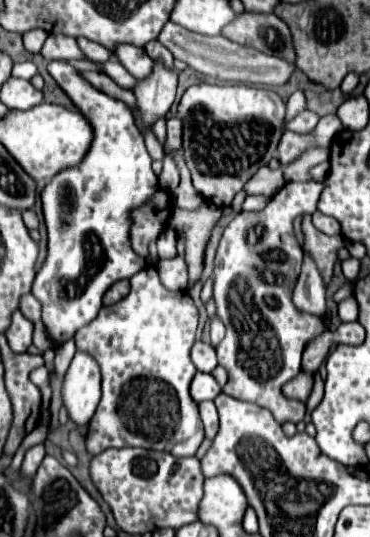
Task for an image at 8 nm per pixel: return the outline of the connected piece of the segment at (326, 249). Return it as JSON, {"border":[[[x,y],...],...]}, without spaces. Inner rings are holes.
{"border":[[[303,216],[303,232],[305,232],[303,248],[313,256],[325,282],[329,282],[333,264],[337,260],[337,252],[339,252],[339,248],[345,246],[345,238],[343,236],[325,236],[311,224],[311,216]]]}

